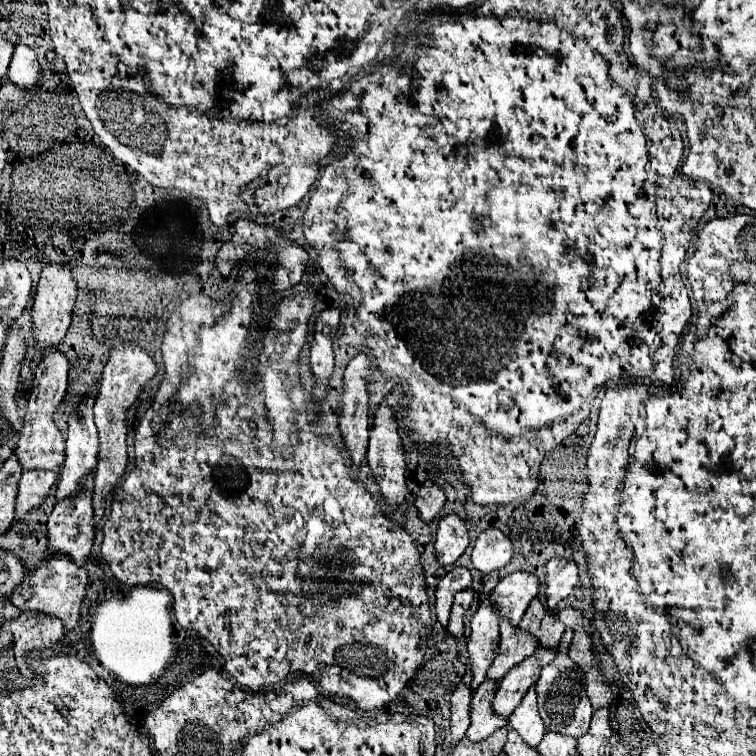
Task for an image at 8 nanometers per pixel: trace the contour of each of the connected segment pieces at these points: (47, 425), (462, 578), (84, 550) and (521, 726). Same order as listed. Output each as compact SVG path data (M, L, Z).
M52 352L42 358L42 362L34 372L32 392L24 408L24 428L20 432L20 440L14 450L24 470L52 470L56 474L60 472L60 466L64 462L64 436L56 428L52 420L52 412L58 408L58 404L66 394L68 368L70 368L68 358L64 358L62 352Z
M452 568L436 588L436 616L442 626L448 624L454 594L472 586L472 574L468 568Z
M94 474L84 482L84 490L72 498L64 498L64 502L56 502L50 518L48 518L48 554L64 552L78 566L84 566L92 542L94 542L94 510L92 510L92 490L94 490Z
M534 686L526 692L526 696L520 702L520 706L510 714L510 726L524 738L524 742L528 746L536 748L540 744L540 740L542 740L546 730L544 730L542 718L538 714Z

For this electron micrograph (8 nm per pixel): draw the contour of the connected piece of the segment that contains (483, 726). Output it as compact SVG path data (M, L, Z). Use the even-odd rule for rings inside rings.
M486 680L478 686L478 690L474 692L472 698L472 712L470 712L470 728L466 732L466 736L472 742L480 742L488 736L492 736L498 728L508 728L508 718L500 718L494 710L492 710L492 698L496 692L496 684L492 680Z

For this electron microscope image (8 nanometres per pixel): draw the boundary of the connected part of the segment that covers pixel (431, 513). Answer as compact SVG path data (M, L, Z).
M426 480L416 496L416 506L418 506L420 518L424 522L432 522L432 518L438 516L438 512L444 508L444 504L446 504L444 490L436 482Z

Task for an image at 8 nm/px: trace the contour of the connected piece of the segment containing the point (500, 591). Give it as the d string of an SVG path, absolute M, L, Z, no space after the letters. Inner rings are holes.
M514 572L504 576L490 592L496 600L496 612L500 618L508 618L512 626L518 626L530 600L538 596L540 580L530 572Z

